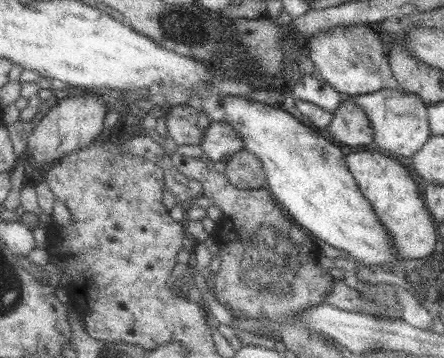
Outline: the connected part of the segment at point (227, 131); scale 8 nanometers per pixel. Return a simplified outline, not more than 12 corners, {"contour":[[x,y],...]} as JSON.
{"contour":[[211,122],[200,147],[224,163],[244,149],[226,122]]}

